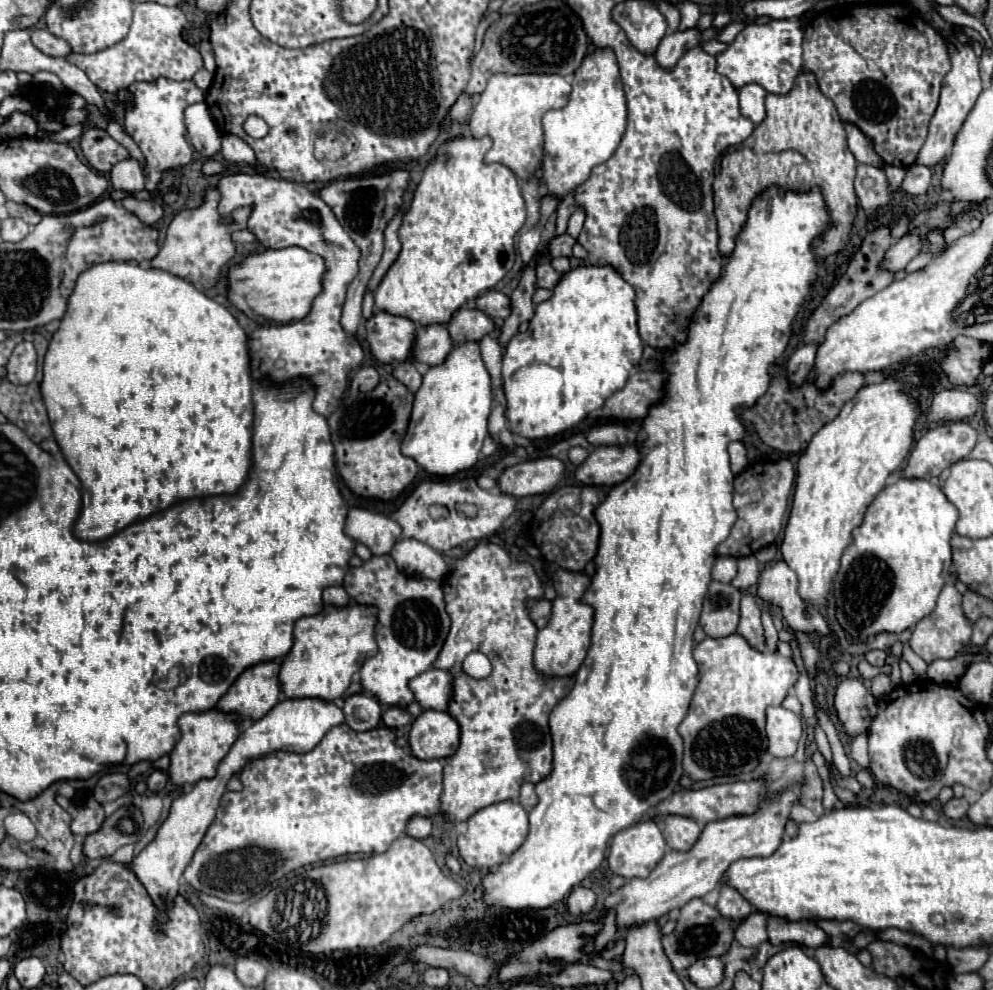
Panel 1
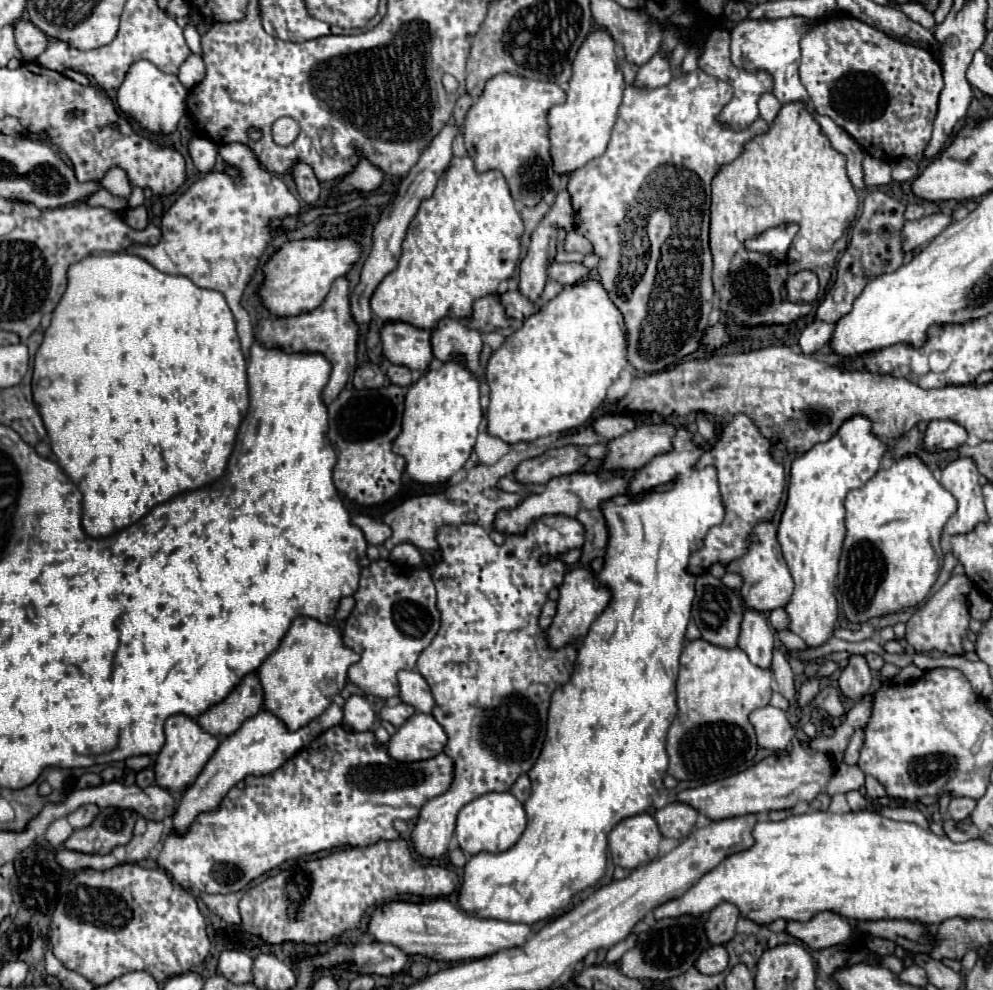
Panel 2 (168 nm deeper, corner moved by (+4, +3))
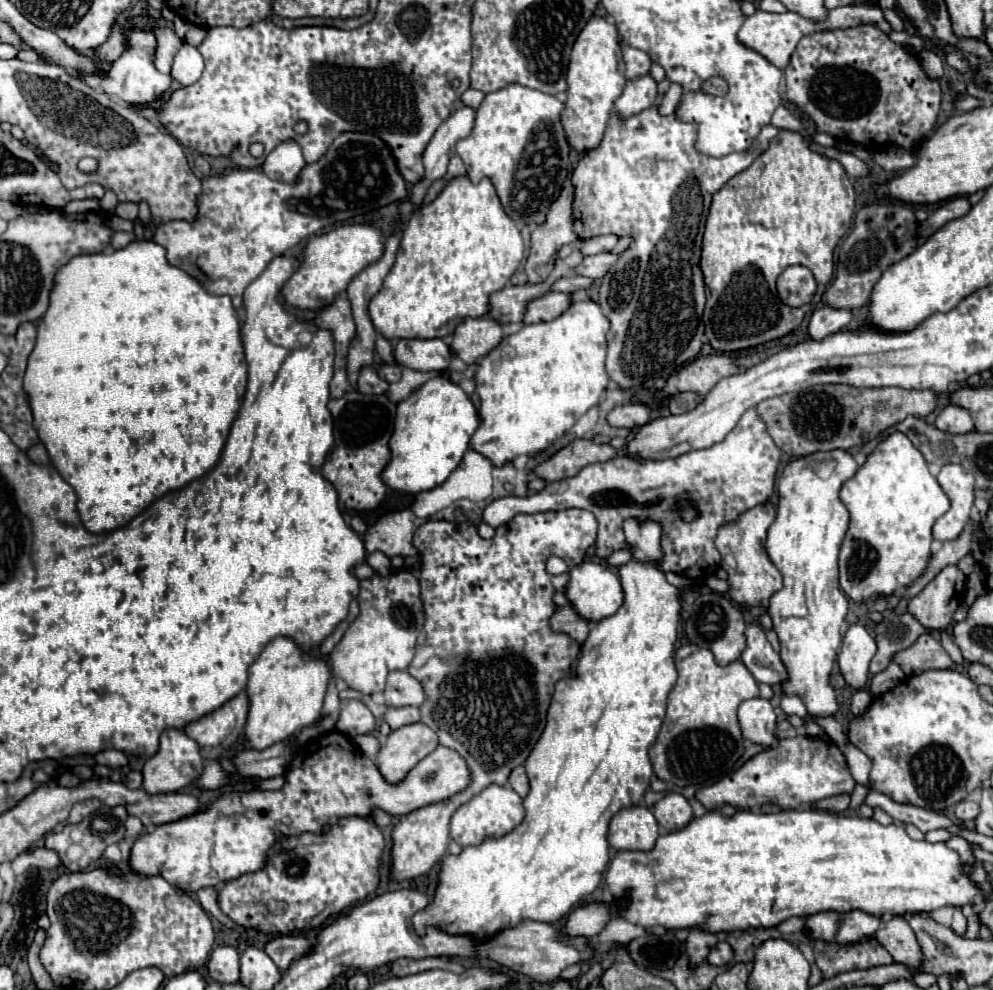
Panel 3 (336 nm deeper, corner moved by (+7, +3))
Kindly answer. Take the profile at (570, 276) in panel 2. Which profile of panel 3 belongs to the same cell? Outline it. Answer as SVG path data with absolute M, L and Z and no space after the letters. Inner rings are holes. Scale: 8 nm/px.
M612 252L586 256L584 262L576 268L576 274L590 276L590 278L604 278L608 274L608 270L612 268L612 264L616 264L618 258L620 258L620 254L612 254Z

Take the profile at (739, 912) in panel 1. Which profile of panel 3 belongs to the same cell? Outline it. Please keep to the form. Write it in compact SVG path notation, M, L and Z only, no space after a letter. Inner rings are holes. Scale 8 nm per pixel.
M698 928L690 930L690 934L686 938L686 956L688 956L690 968L698 968L706 960L708 952L716 946L716 942L718 940L714 934L706 934Z

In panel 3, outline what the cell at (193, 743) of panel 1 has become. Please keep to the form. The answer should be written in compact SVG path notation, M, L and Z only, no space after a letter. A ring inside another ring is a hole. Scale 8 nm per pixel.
M166 730L160 736L160 750L146 760L142 768L142 788L152 794L162 794L162 792L178 792L180 788L192 784L204 770L202 758L200 758L200 746L190 740L182 730Z

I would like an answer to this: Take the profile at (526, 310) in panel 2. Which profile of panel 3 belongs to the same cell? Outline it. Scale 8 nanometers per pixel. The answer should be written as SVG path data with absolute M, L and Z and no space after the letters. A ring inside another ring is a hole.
M548 292L542 298L536 298L528 304L524 324L536 324L536 322L550 322L564 314L568 306L572 304L574 296L564 294L564 292Z

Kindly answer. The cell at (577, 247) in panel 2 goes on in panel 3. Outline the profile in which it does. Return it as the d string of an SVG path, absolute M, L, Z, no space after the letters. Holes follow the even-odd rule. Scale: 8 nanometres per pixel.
M606 234L606 236L588 238L588 240L578 240L576 248L580 248L584 256L590 256L590 254L598 254L598 252L610 252L610 250L614 250L616 244L618 244L618 236Z

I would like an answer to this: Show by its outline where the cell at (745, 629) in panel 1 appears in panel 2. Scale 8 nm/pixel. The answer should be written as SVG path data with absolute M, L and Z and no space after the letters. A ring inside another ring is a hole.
M745 610L739 634L739 648L749 656L749 660L761 668L771 668L771 650L773 650L773 632L767 620L755 612Z

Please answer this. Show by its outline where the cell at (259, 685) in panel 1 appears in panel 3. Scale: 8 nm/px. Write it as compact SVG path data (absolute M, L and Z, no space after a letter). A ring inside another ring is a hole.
M240 692L218 710L188 724L184 732L200 746L204 760L216 760L242 736L248 716L248 696Z

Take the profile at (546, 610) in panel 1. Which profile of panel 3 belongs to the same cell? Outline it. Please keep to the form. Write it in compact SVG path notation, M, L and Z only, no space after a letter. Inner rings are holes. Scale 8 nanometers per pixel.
M558 608L558 612L552 616L550 620L552 624L552 630L556 632L566 632L570 634L576 642L584 642L588 632L590 632L590 622L584 620L578 612L574 612L572 608Z

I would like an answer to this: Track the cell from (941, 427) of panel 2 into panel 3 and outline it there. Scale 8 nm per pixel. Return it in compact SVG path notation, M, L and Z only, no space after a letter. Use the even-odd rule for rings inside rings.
M948 404L936 418L936 426L944 432L952 432L952 434L966 434L974 428L974 420L970 416L970 412L962 406L956 404Z

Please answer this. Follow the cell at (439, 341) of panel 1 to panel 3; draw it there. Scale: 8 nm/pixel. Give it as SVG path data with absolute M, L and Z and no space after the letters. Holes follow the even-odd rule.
M486 316L486 318L468 318L462 320L452 338L452 350L466 364L474 364L484 358L492 348L504 338L504 324Z

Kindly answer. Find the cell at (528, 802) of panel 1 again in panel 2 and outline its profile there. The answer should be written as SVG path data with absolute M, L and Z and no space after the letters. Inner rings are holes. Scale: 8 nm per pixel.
M523 774L523 776L517 778L517 782L515 782L513 788L511 788L511 794L513 794L519 802L525 802L525 800L527 800L527 796L531 794L531 784L529 784L529 776L527 776L527 774Z

